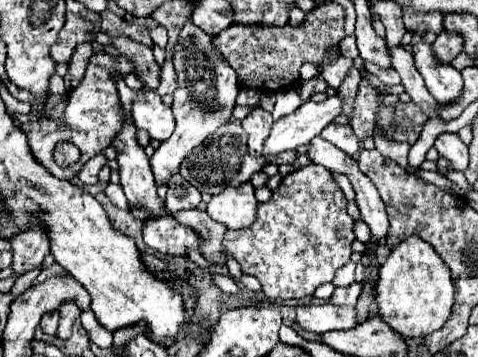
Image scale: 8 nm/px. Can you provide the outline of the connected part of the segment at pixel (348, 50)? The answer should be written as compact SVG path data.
M355 35L345 37L339 45L339 51L342 56L355 59L359 56L359 51L356 46Z

